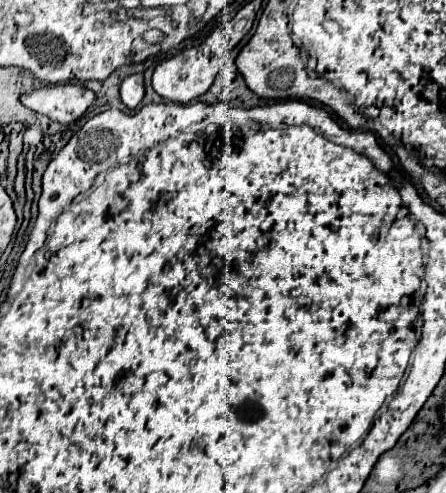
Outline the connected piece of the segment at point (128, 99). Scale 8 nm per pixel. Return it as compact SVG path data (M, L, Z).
M134 74L134 76L128 76L122 80L120 98L128 108L136 108L142 102L144 92L146 90L144 90L144 76L142 74Z

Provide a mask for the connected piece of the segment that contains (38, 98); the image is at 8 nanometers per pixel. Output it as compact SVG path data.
M68 82L40 88L30 96L22 96L22 102L54 122L72 124L96 102L96 94L78 83Z

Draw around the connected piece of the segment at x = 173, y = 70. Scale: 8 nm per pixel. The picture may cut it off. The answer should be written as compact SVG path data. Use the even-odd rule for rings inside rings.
M222 26L216 28L200 46L194 46L194 48L188 48L180 54L176 54L174 58L170 60L164 60L156 66L154 70L154 76L152 76L152 86L154 90L166 98L166 100L172 100L172 102L180 102L180 104L188 104L192 102L194 98L202 96L212 84L214 84L214 78L224 62L224 58L228 56L228 52L236 46L238 42L234 40L228 40L224 34L222 34Z

